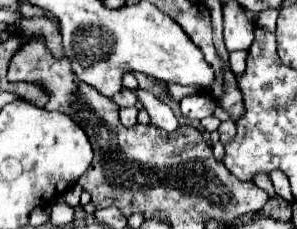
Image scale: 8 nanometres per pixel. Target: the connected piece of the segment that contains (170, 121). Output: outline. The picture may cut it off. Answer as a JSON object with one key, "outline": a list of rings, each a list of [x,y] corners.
{"outline":[[[137,90],[135,94],[137,94],[137,98],[143,102],[145,110],[149,112],[153,126],[163,128],[165,132],[175,132],[175,126],[177,126],[179,122],[177,122],[177,118],[175,118],[173,110],[171,110],[165,102],[157,100],[151,92],[145,92],[145,90]]]}

